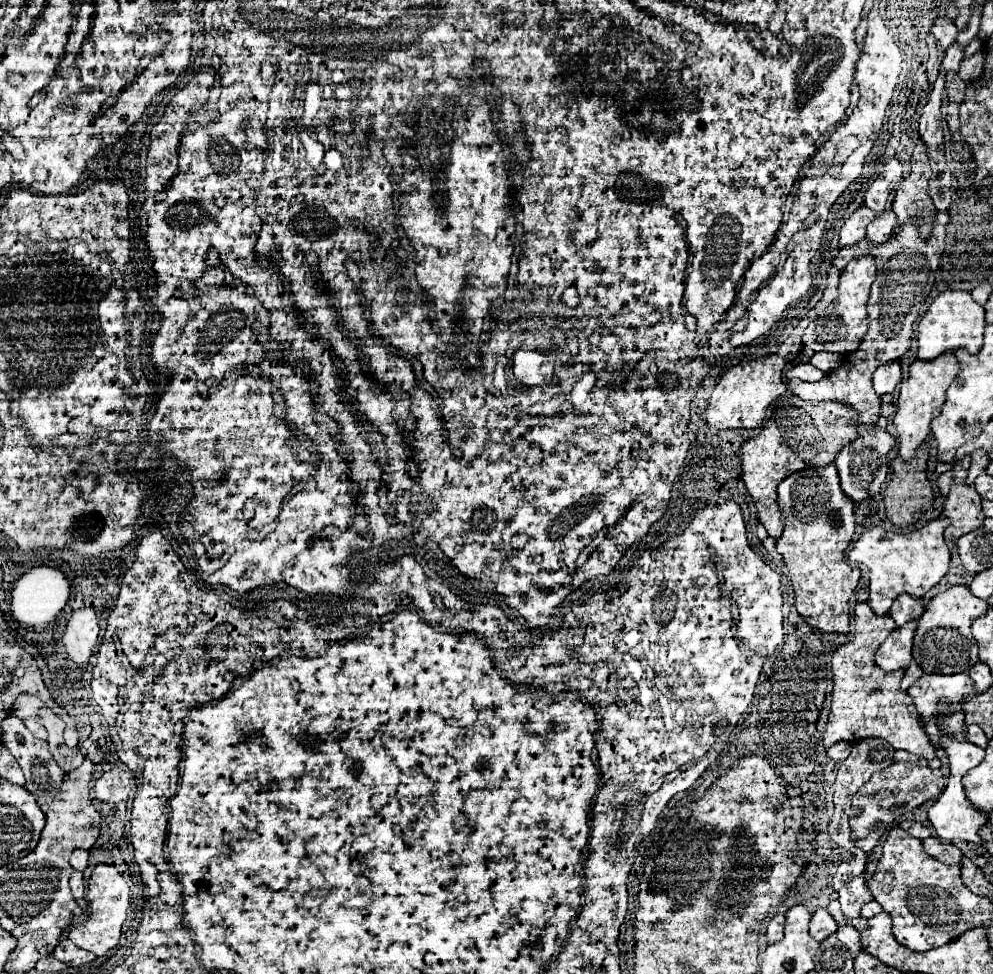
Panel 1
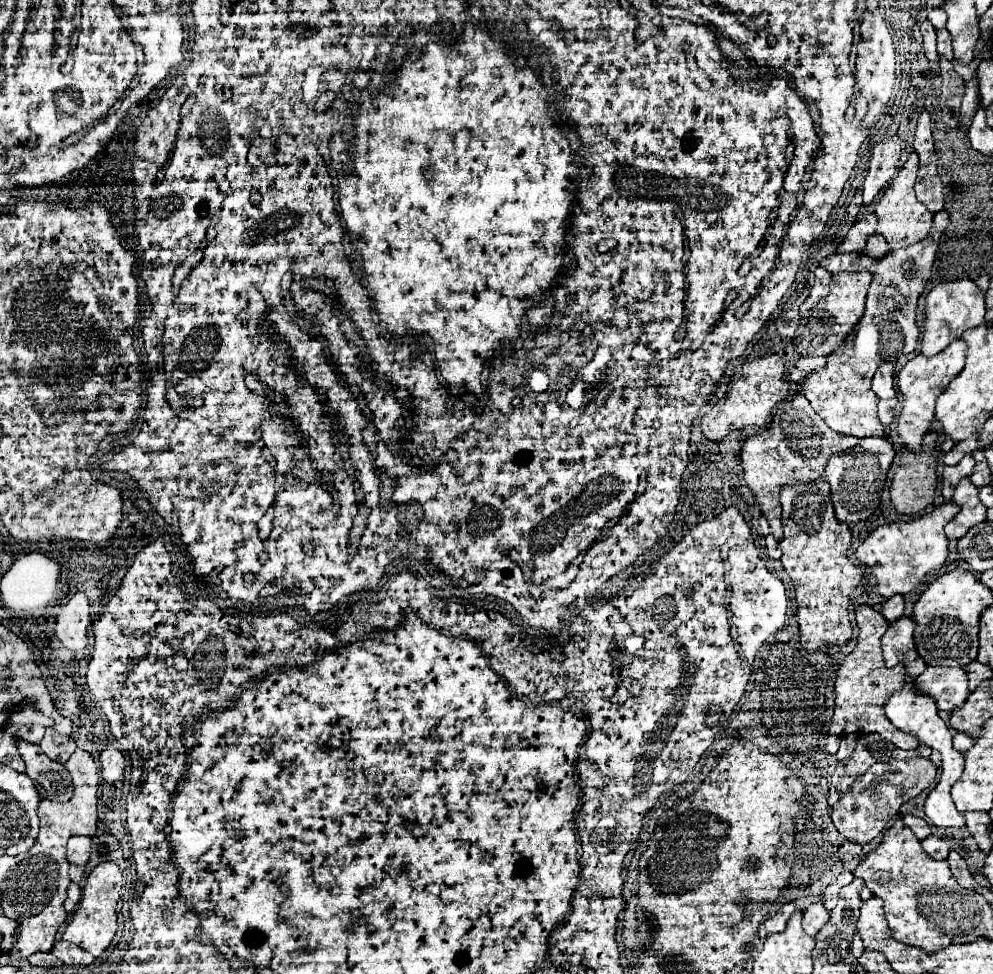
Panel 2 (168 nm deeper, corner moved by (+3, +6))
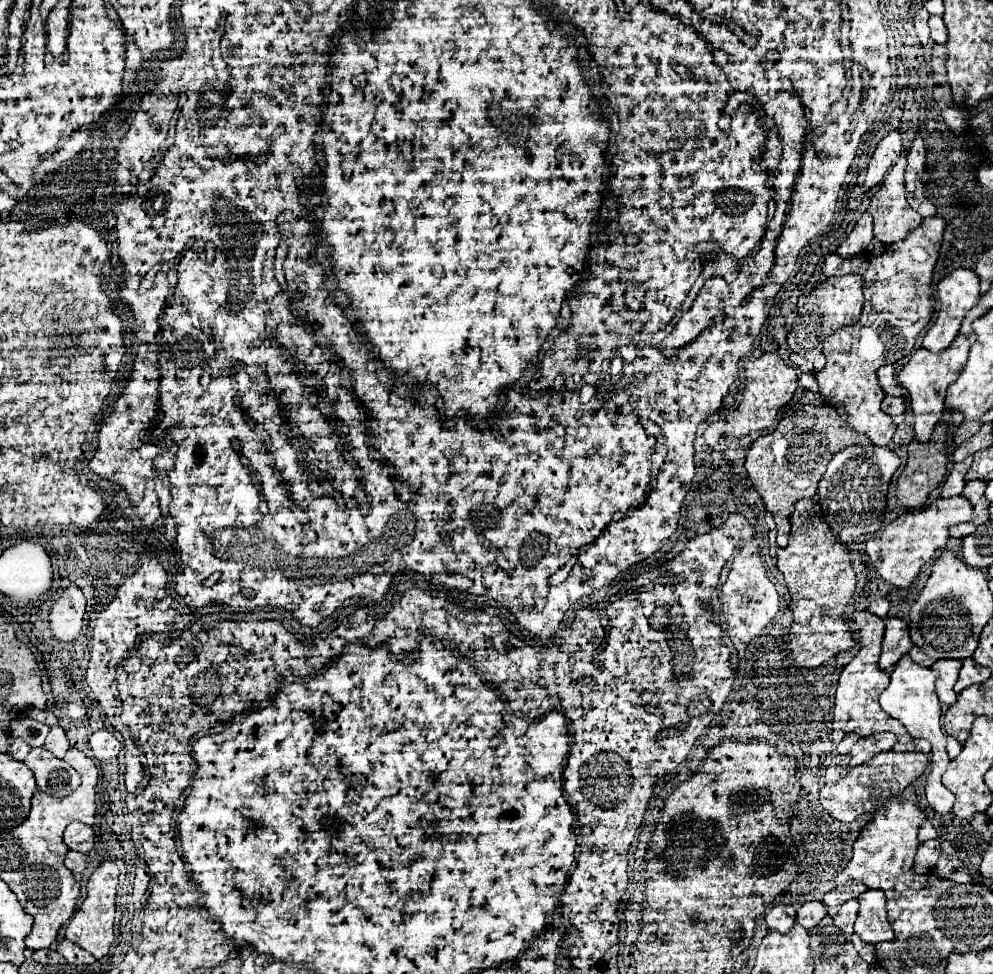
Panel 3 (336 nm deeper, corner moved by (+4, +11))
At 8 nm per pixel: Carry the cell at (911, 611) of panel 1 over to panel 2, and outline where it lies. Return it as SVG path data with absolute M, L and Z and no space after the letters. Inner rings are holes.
M893 595L893 597L889 597L889 599L885 601L885 607L881 609L883 617L885 617L889 623L893 623L895 619L899 619L899 617L903 615L903 611L905 611L903 595Z

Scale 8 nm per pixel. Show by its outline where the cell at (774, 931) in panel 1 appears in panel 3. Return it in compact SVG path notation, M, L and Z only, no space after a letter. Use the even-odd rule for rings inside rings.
M778 904L766 914L768 928L776 932L788 932L794 926L794 918L796 918L796 908L786 904Z

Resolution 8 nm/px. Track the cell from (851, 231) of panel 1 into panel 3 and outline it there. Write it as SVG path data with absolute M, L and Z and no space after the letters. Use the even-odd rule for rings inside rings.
M862 214L858 224L854 226L854 230L850 232L850 236L838 246L836 254L842 256L842 258L858 256L858 254L866 252L870 242L872 242L872 216L870 214Z

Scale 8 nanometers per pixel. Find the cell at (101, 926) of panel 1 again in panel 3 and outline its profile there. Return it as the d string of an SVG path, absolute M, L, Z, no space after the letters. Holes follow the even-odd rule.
M100 864L88 880L88 896L82 902L80 910L72 916L70 926L66 928L66 938L80 948L88 950L96 958L108 954L114 942L114 918L116 918L116 886L118 886L118 868L104 868Z

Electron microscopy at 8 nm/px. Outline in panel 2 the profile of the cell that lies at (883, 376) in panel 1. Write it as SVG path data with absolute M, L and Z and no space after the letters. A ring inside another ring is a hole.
M881 363L873 375L873 391L879 399L895 397L895 365Z

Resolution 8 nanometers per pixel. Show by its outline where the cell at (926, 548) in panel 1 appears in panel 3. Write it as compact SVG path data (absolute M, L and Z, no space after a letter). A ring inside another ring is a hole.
M964 496L954 498L938 498L926 510L900 514L894 522L886 526L882 536L866 542L866 552L878 570L878 574L896 588L908 588L912 580L918 576L920 568L934 556L938 548L946 546L948 528L952 524L970 522L972 520L972 504Z

